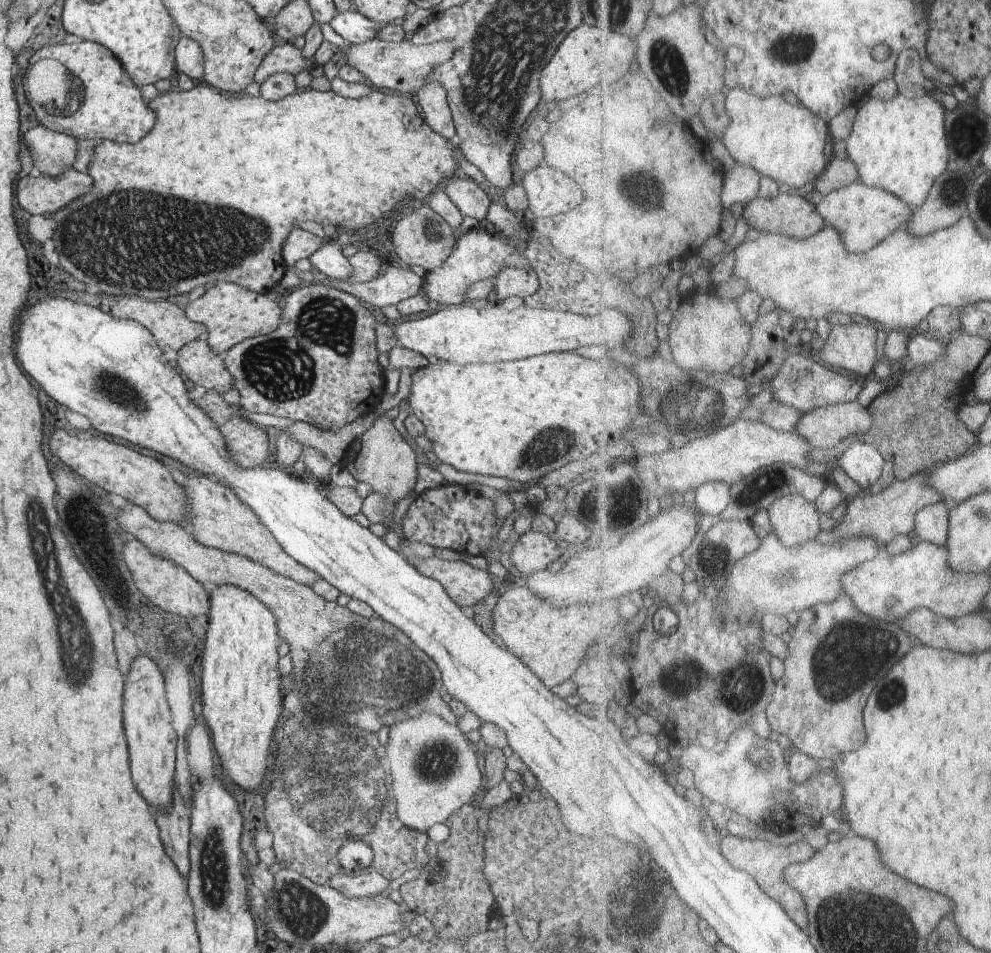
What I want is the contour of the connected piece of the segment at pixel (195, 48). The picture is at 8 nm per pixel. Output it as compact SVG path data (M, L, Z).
M182 36L176 45L175 68L191 79L201 81L204 76L204 52L195 40Z

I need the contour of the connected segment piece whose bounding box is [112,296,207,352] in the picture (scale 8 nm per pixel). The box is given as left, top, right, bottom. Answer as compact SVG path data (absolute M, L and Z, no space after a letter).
M124 296L118 304L114 304L112 316L116 316L116 318L134 318L136 322L140 322L152 333L163 352L170 352L170 350L178 352L182 346L186 346L189 342L198 340L200 337L207 337L207 328L204 324L188 320L185 311L167 299L154 302L150 300L148 302L148 300L136 298L136 296Z

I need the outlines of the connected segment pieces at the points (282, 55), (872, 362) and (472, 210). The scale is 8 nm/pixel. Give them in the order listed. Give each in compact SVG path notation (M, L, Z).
M278 42L270 51L270 54L262 60L258 72L256 72L255 82L260 86L272 76L278 73L299 74L305 70L312 70L317 66L322 66L315 58L306 59L302 56L302 50L297 48L294 42Z
M850 322L834 326L834 332L820 354L830 365L870 376L879 364L878 328L875 324Z
M461 174L449 178L444 187L446 194L464 217L474 219L476 222L487 218L492 197L474 179Z

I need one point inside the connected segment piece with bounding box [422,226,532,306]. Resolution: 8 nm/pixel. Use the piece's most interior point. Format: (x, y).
(477, 256)

